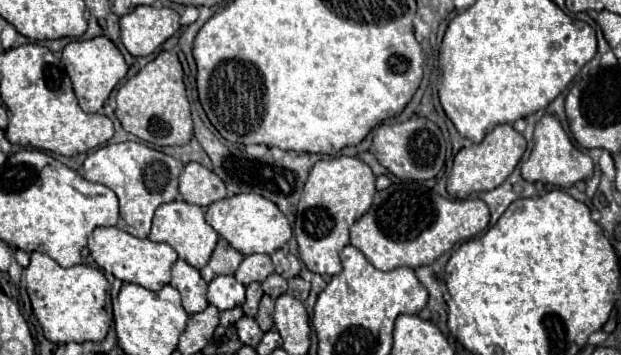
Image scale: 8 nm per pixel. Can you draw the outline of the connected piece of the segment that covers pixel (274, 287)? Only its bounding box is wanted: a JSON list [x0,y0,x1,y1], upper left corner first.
[262,274,286,298]

